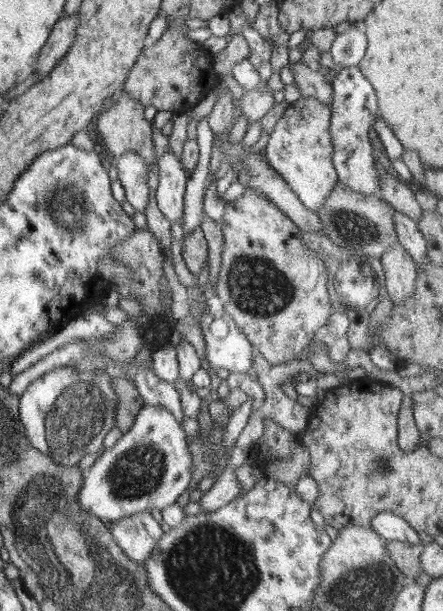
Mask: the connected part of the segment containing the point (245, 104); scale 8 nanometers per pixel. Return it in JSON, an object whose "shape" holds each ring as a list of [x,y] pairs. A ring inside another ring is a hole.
{"shape":[[[267,81],[260,82],[250,91],[244,91],[244,96],[237,100],[231,98],[233,107],[240,107],[244,116],[248,117],[249,125],[261,121],[264,115],[275,106],[274,92],[267,86]]]}

